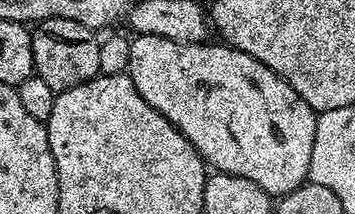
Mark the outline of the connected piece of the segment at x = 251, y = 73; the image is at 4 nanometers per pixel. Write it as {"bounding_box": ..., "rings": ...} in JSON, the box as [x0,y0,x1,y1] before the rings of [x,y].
{"bounding_box":[129,34,318,196],"rings":[[[150,34],[136,35],[131,41],[129,79],[135,84],[139,96],[158,110],[214,171],[243,176],[259,184],[259,188],[271,196],[292,194],[305,185],[309,177],[318,111],[312,110],[289,82],[259,60],[231,46],[209,45],[176,42]]]}

